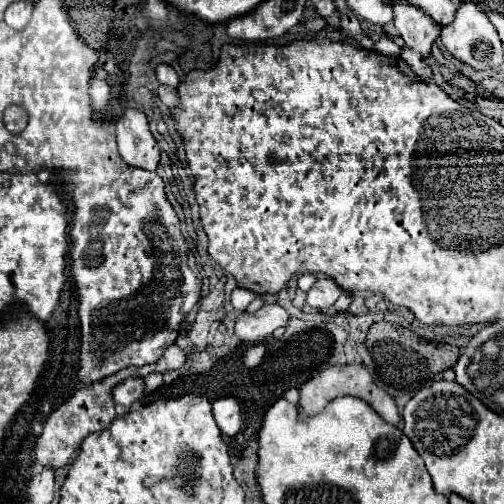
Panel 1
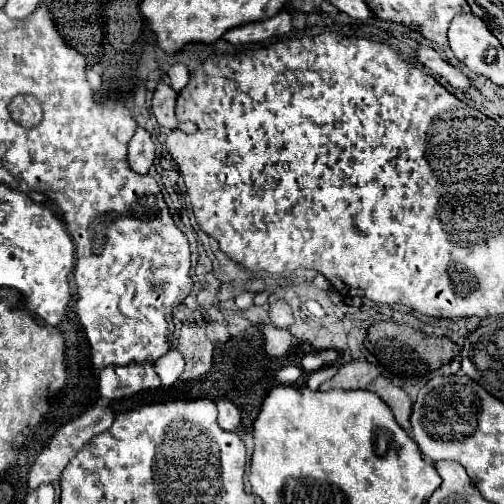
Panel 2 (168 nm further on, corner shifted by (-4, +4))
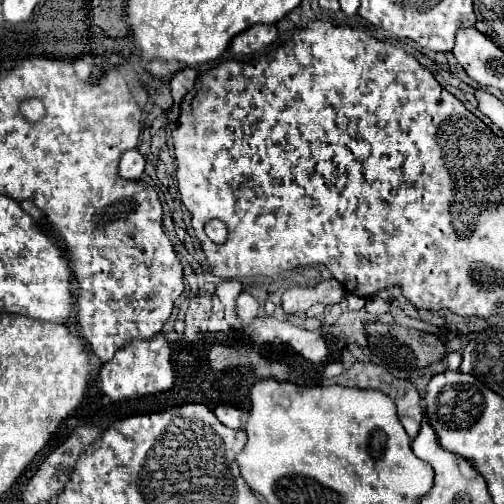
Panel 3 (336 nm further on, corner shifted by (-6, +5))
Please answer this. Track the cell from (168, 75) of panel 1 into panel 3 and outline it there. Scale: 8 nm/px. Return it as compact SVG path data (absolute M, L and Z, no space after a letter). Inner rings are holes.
M182 69L182 71L178 71L178 73L172 77L172 81L170 81L170 89L172 89L174 103L180 103L182 97L194 87L196 77L198 77L196 69Z

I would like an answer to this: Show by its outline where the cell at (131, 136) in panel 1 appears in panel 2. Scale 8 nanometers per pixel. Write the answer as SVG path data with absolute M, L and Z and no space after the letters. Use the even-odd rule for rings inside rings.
M138 126L136 134L132 136L132 140L128 144L130 168L138 174L146 174L150 170L150 166L154 164L154 156L156 156L156 148L152 142L152 134Z

